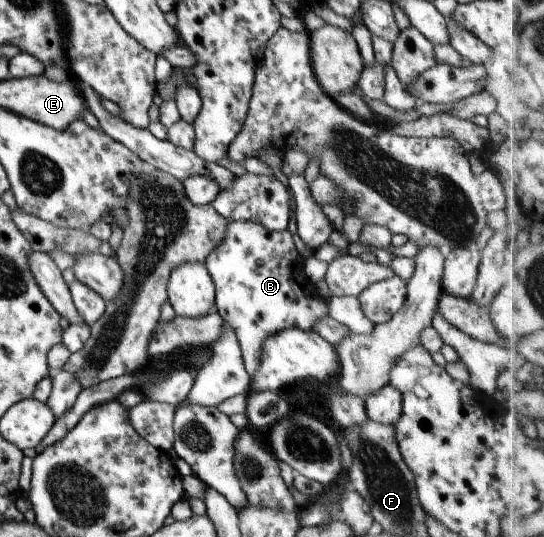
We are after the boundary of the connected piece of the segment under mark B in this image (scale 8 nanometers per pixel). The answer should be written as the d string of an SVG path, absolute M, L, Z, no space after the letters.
M252 220L229 221L226 238L206 258L206 270L215 284L214 310L232 326L250 376L260 366L262 344L268 336L286 328L312 331L322 316L330 316L327 300L306 278L305 258L296 250L292 235L288 229L270 232Z

